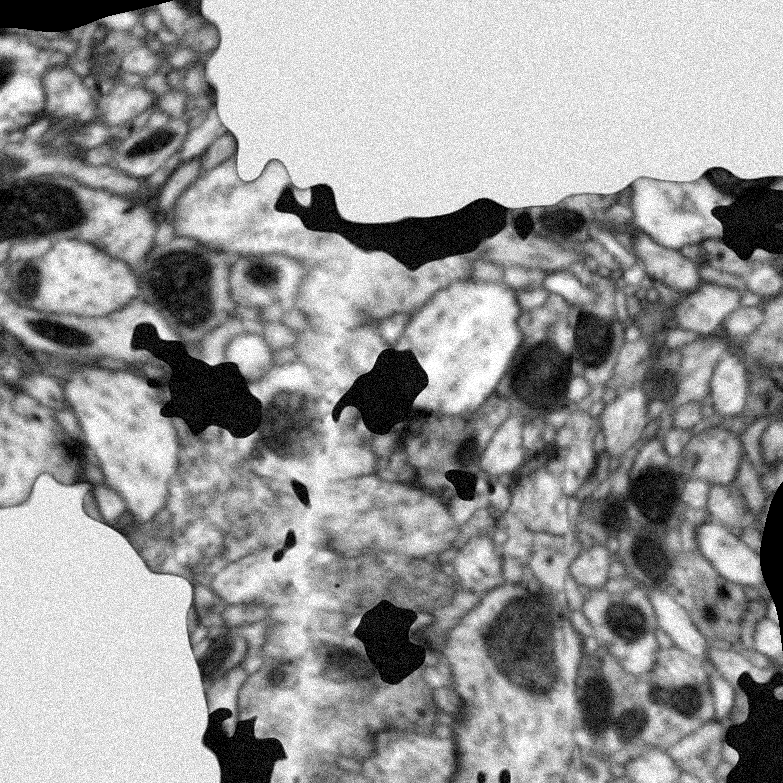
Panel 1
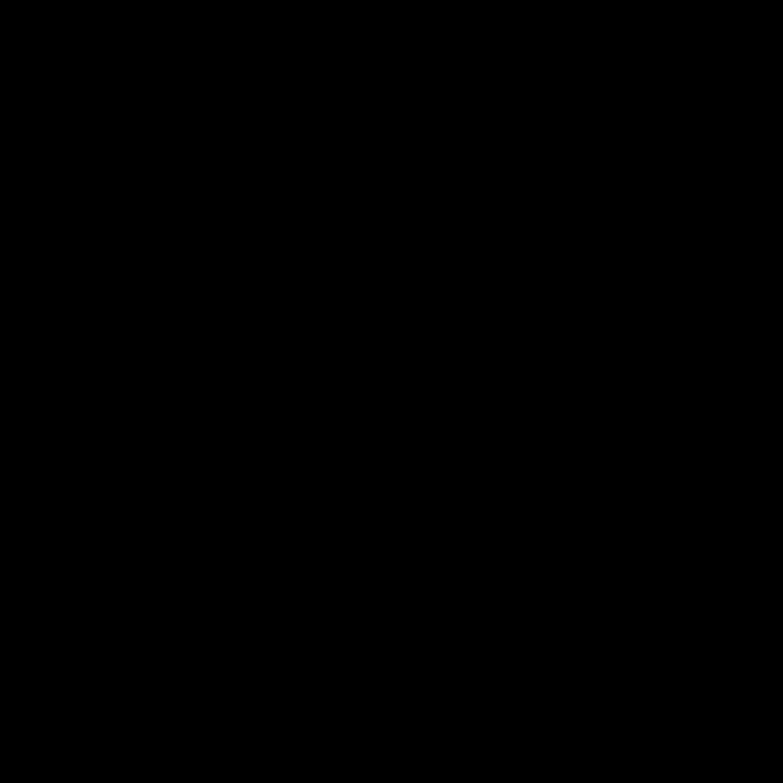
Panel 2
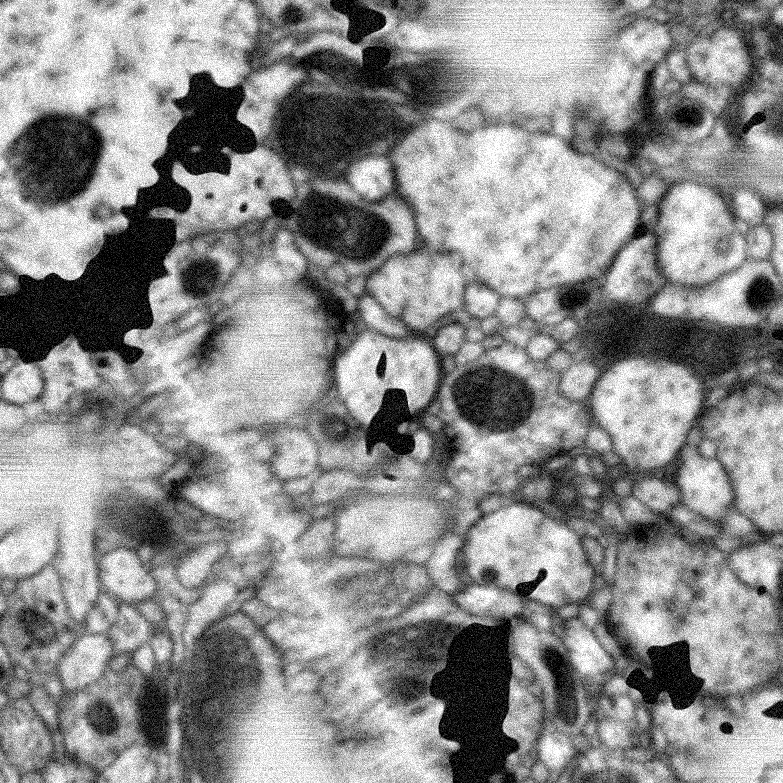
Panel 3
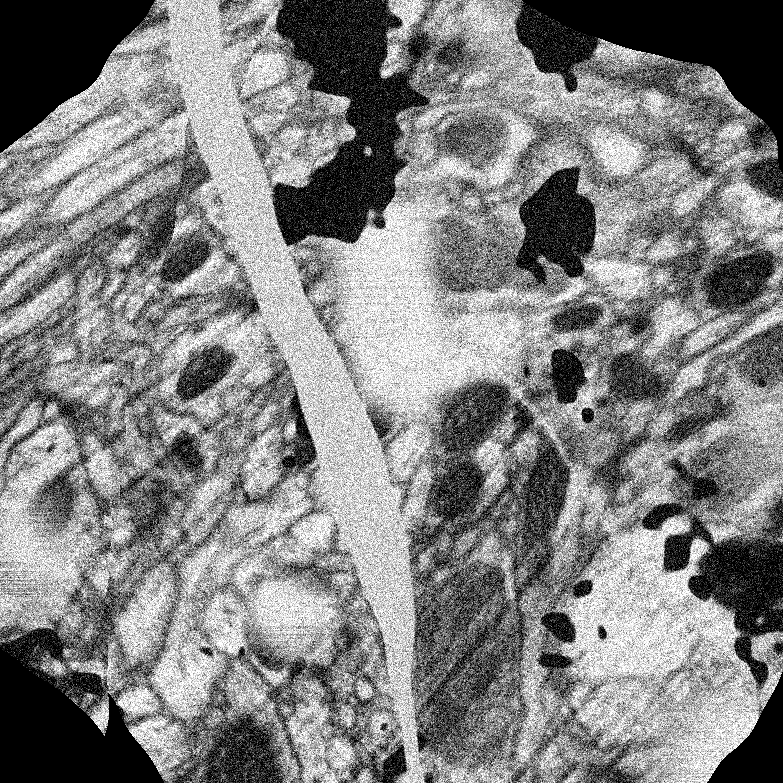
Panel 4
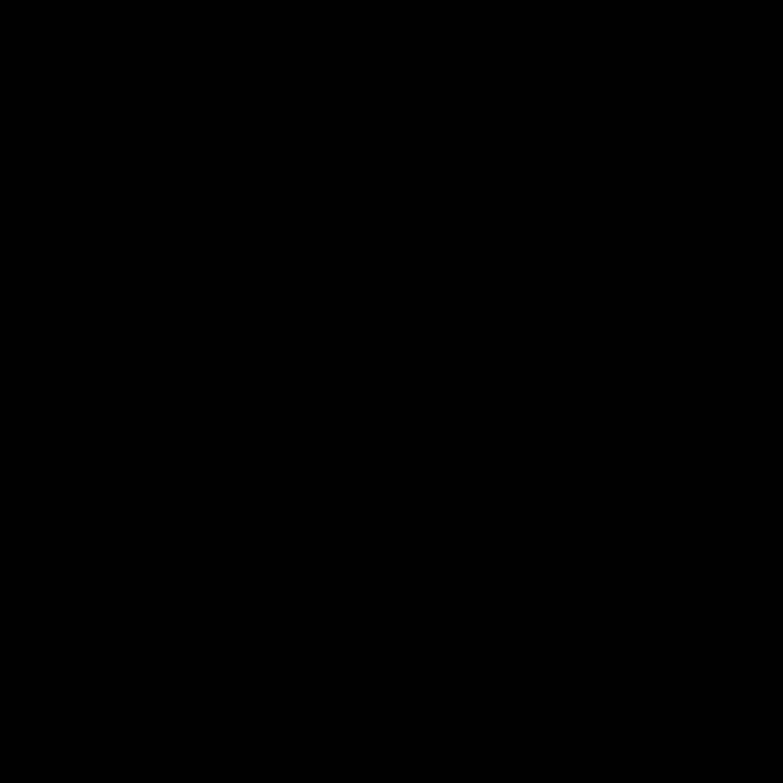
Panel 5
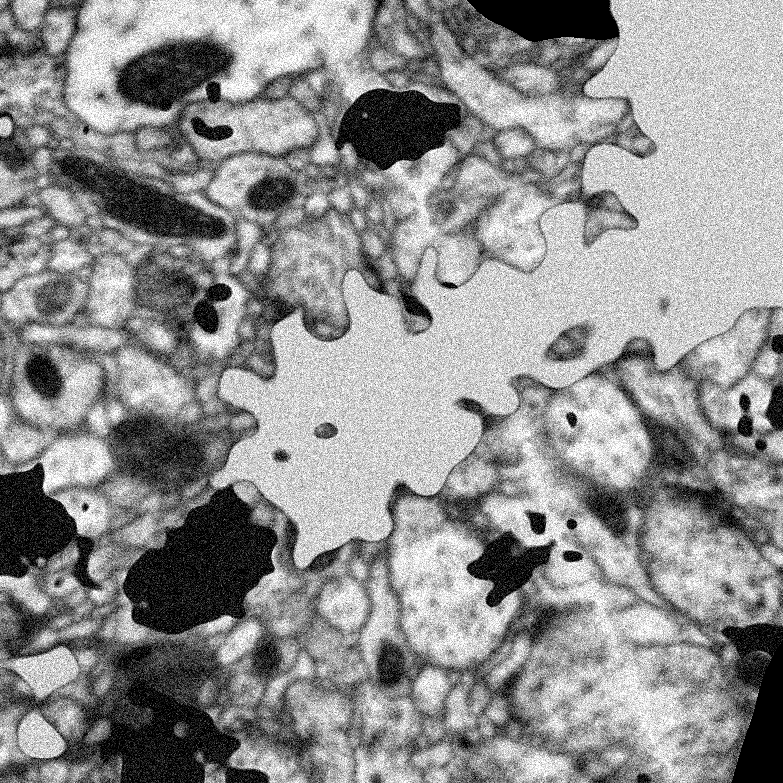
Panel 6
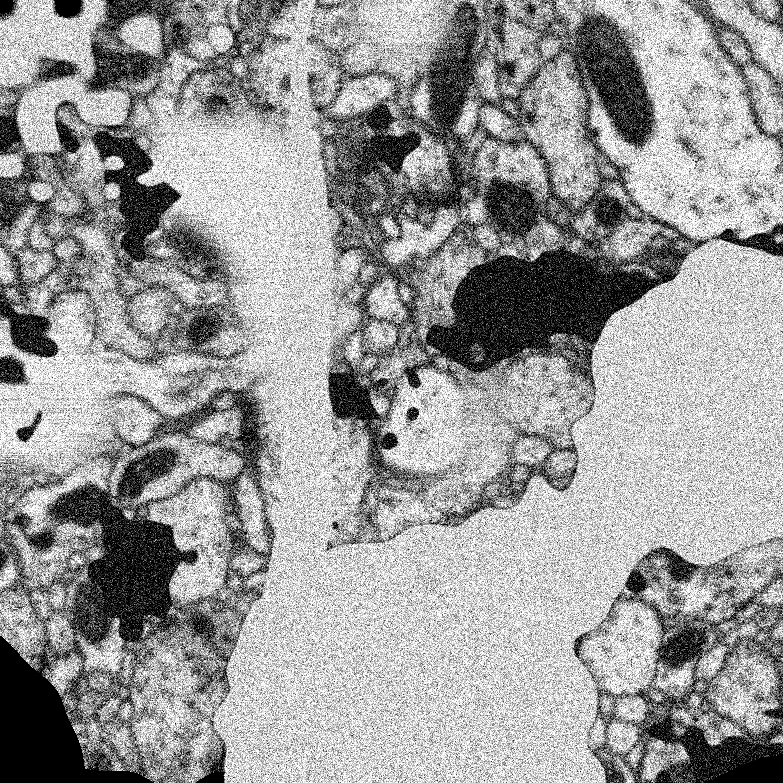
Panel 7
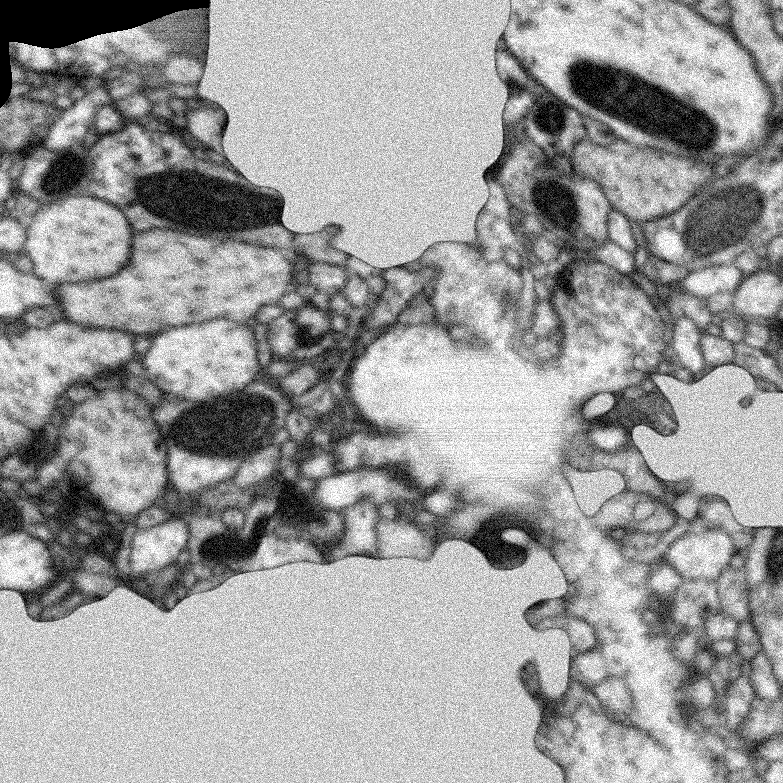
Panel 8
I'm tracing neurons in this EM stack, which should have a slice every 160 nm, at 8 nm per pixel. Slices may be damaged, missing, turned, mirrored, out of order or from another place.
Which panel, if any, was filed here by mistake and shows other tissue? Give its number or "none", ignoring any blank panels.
4

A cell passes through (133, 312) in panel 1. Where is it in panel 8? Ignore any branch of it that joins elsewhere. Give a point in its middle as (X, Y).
(3, 290)

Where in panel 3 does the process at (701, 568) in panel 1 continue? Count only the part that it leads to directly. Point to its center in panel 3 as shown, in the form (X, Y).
(40, 621)

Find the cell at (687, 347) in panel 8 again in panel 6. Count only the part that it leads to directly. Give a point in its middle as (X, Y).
(108, 306)

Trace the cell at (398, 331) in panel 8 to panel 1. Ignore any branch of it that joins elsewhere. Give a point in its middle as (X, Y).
(459, 353)

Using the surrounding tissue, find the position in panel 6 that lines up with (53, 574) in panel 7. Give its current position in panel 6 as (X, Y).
(424, 782)

